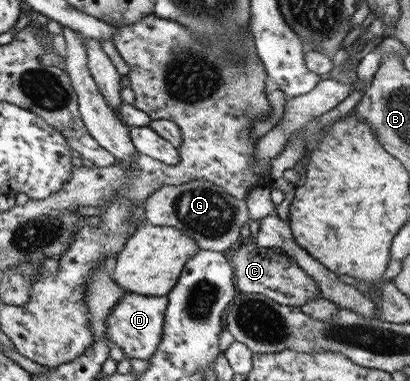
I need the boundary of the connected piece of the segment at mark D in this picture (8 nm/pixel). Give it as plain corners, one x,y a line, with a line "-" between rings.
124,292
107,314
105,320
107,340
113,342
124,353
126,359
138,358
148,361
160,342
166,307
166,297

